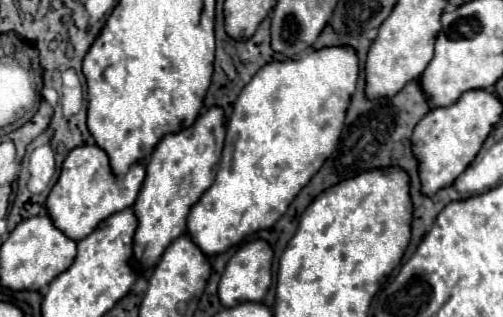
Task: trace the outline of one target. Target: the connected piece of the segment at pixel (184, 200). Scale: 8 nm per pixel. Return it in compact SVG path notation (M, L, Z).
M214 105L206 109L192 127L168 133L156 145L146 165L144 185L134 203L134 213L138 217L138 229L134 235L134 265L138 271L154 267L172 239L186 231L186 215L190 207L202 197L202 191L214 183L214 171L218 171L226 137L224 123L226 119L222 107Z

